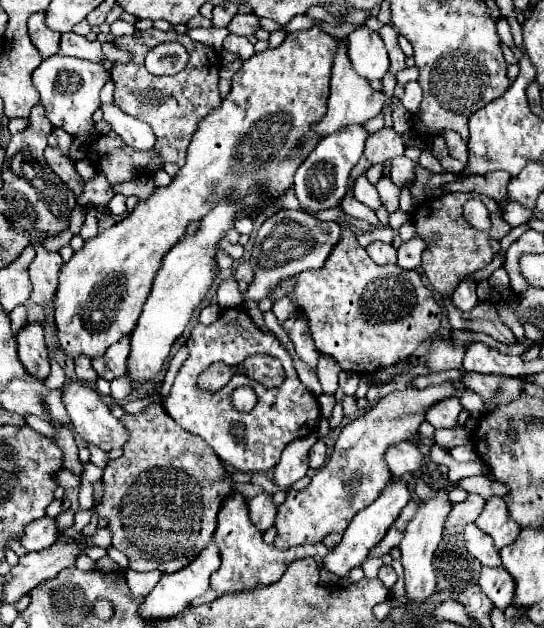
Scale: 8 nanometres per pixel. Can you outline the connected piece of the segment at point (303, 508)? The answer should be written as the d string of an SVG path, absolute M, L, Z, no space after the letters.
M450 383L432 385L422 391L412 387L404 391L392 391L362 417L348 423L342 429L330 459L316 471L310 485L302 491L288 489L286 501L278 505L278 515L274 521L278 535L274 545L278 549L288 549L292 545L318 543L328 533L344 533L352 517L374 503L374 499L392 479L392 473L384 463L384 451L392 443L412 441L418 435L418 427L424 421L426 409L446 397L460 397L460 393Z

